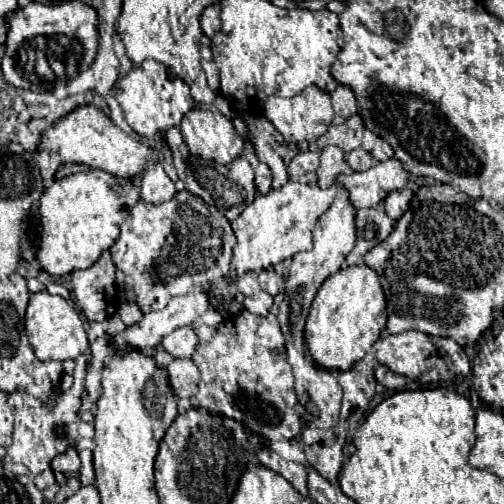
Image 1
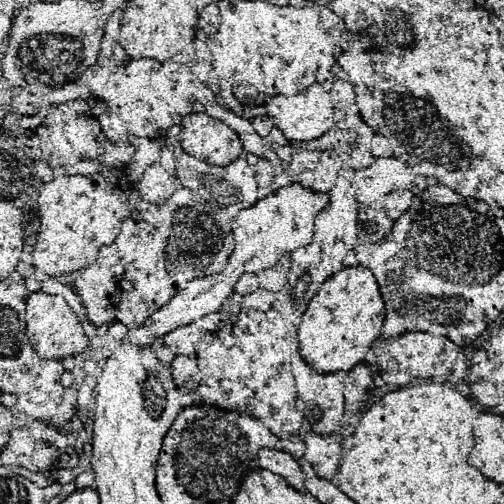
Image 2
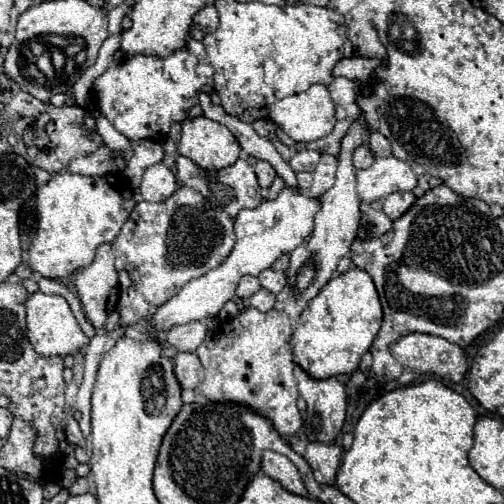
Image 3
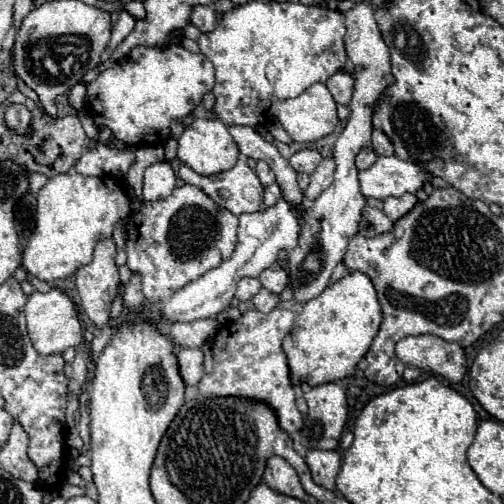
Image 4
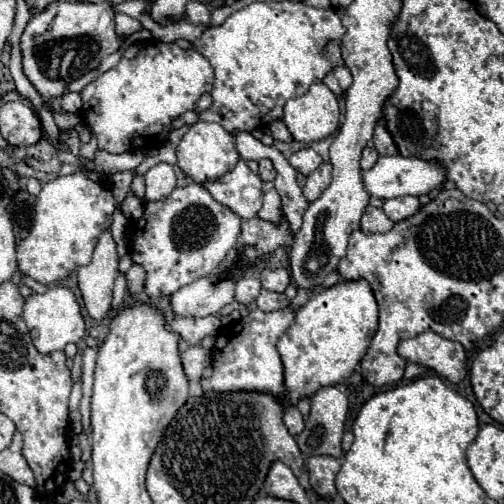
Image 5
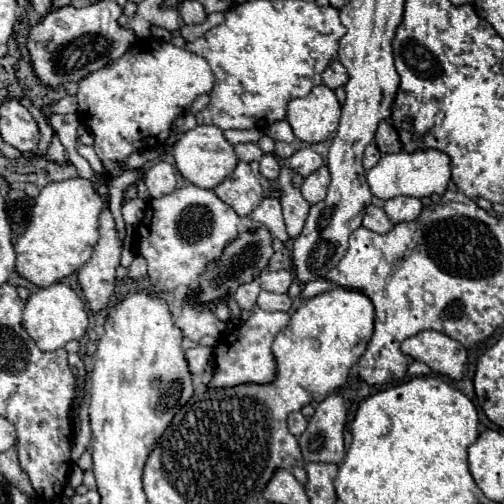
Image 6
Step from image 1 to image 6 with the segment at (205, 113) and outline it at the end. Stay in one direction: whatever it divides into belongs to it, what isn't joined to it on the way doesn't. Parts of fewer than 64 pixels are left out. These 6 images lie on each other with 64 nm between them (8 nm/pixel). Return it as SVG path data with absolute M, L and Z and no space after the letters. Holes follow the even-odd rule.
M196 126L188 130L174 146L172 146L172 156L178 172L188 184L194 184L204 190L214 190L216 184L222 184L230 174L232 168L236 168L238 158L234 154L234 148L226 142L222 136L222 130L216 126Z

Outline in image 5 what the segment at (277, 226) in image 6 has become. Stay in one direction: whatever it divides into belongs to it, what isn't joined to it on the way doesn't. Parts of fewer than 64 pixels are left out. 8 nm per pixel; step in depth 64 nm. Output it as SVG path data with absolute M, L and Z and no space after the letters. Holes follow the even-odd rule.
M270 188L270 190L264 192L264 204L258 210L258 218L268 220L270 224L280 224L280 220L282 220L280 208L282 208L280 206L280 196L278 196L278 192L274 188Z

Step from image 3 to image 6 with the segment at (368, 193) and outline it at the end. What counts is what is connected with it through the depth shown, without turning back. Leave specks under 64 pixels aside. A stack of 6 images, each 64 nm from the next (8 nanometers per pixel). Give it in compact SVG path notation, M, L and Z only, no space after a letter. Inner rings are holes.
M436 148L384 154L382 160L372 170L368 170L366 178L370 184L370 192L382 200L390 200L400 194L414 198L430 198L432 194L442 196L450 182L450 160L446 152L440 152Z

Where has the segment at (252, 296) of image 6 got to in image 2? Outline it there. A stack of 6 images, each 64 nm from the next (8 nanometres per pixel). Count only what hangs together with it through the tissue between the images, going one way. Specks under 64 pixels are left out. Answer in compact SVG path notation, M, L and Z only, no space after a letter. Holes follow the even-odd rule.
M244 274L242 278L240 278L240 282L236 284L236 292L240 294L240 296L250 296L252 292L256 292L260 288L260 282L258 282L258 278L254 276L254 274Z

